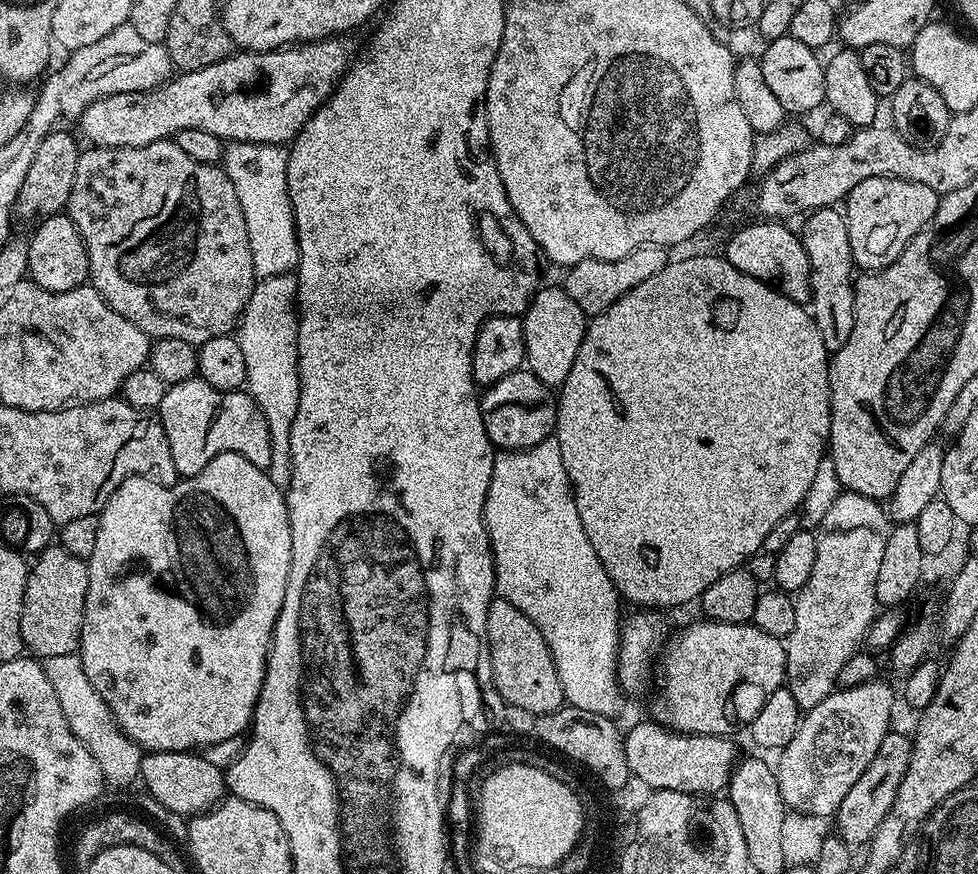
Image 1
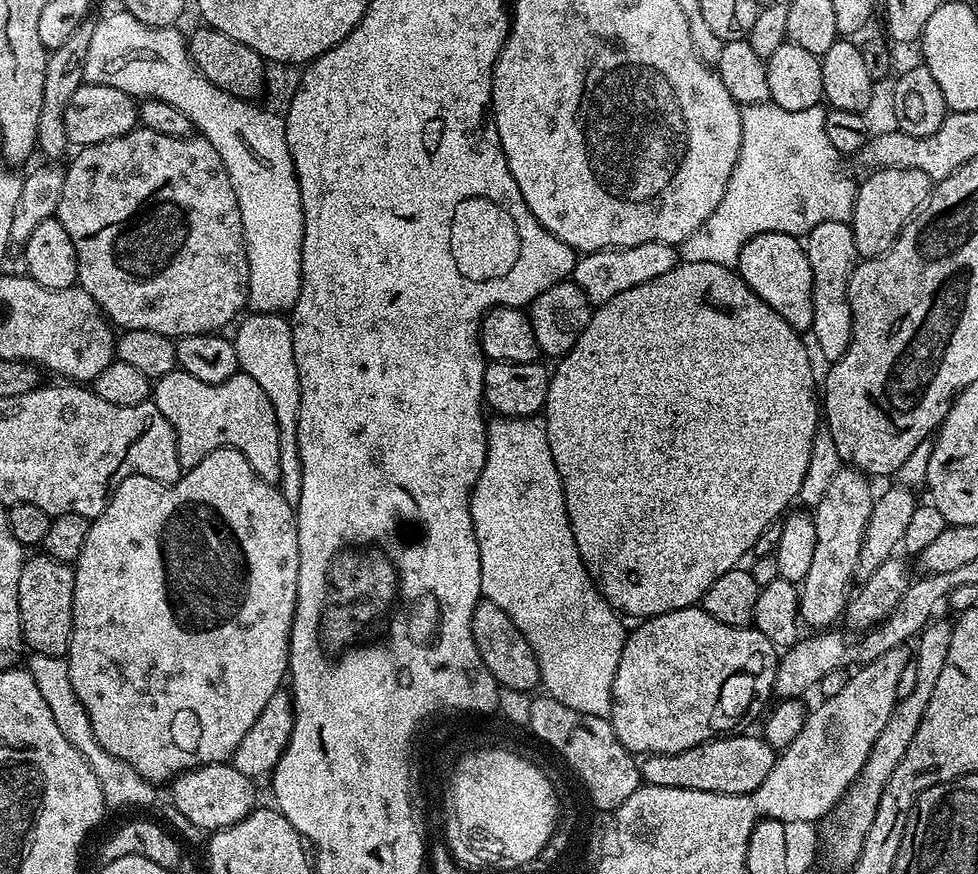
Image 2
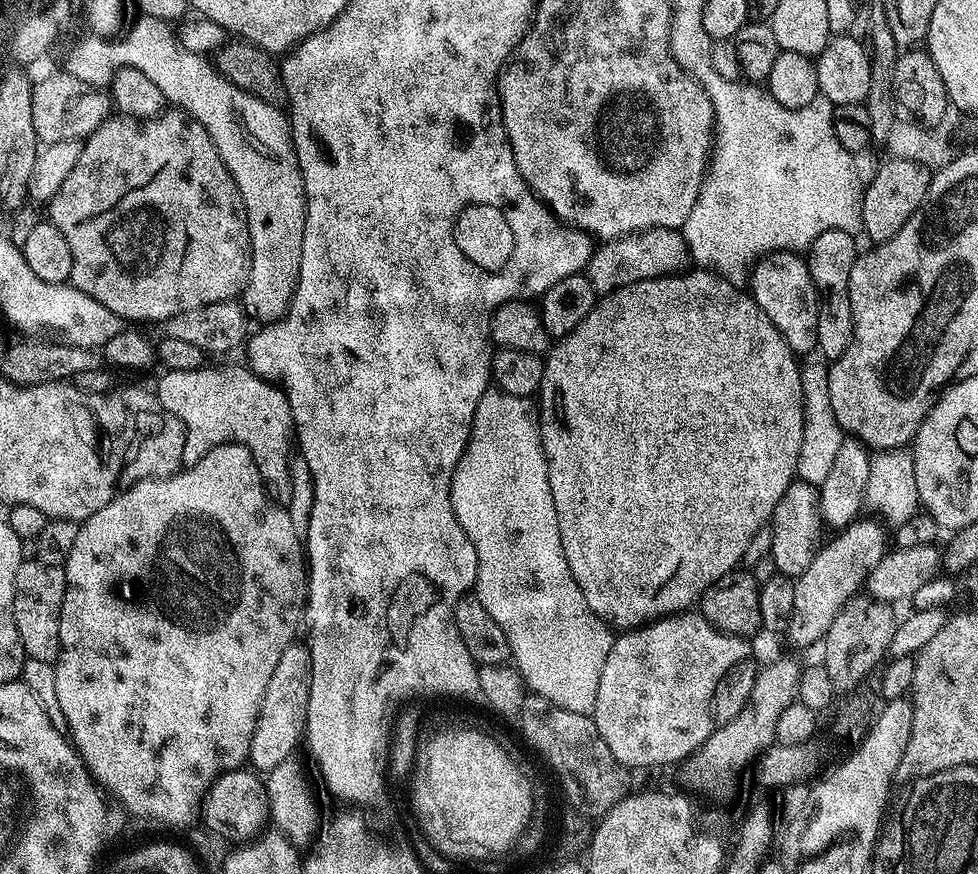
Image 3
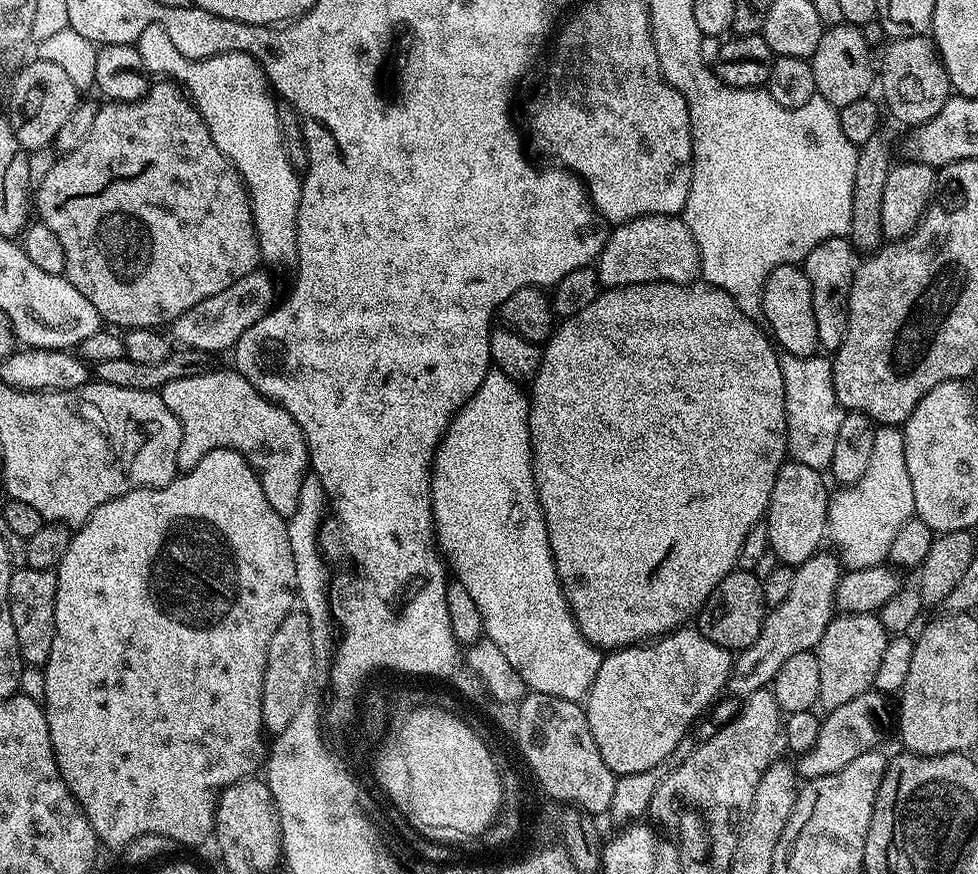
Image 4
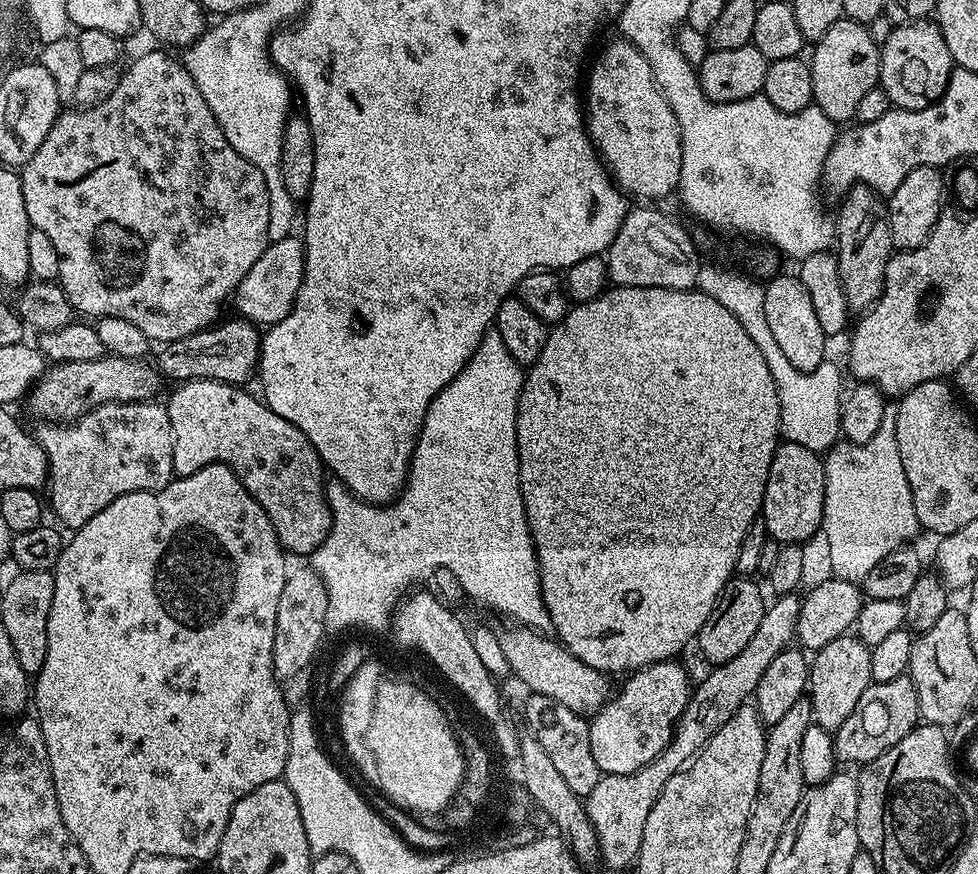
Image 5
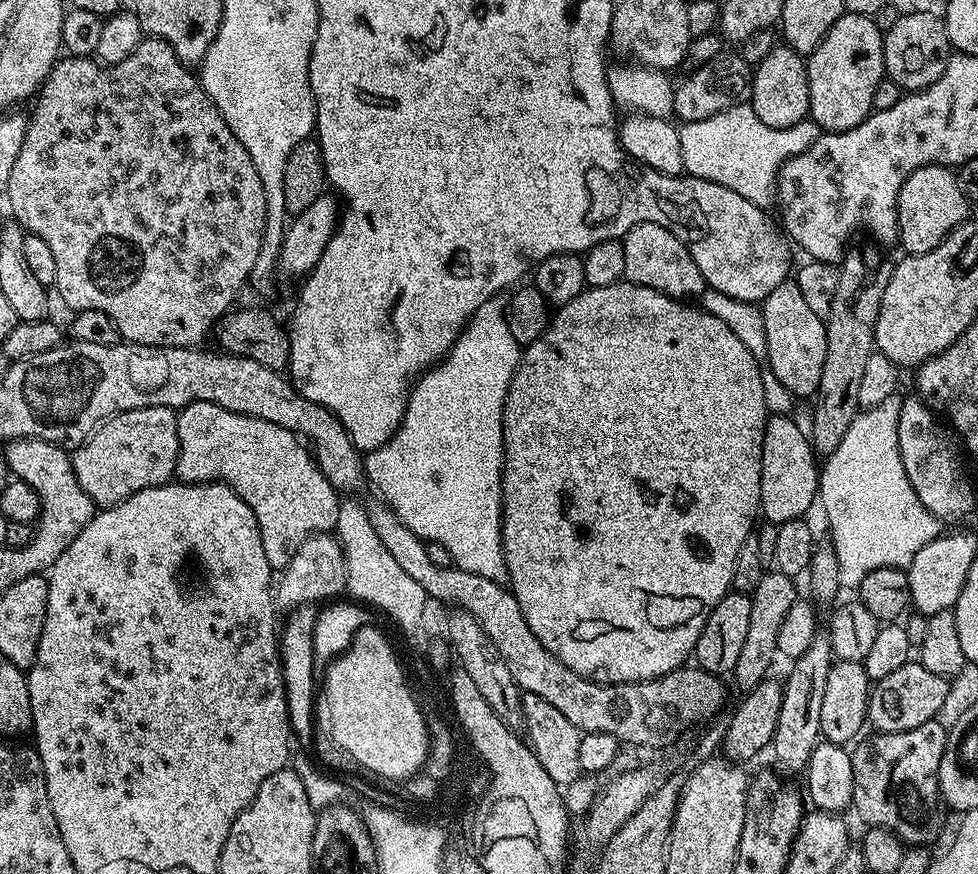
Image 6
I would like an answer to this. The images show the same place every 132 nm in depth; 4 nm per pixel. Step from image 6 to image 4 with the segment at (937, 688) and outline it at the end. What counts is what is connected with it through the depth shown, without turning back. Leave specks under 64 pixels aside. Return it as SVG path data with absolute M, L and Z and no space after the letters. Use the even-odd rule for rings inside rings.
M869 690L858 694L858 698L853 698L851 702L846 702L846 706L831 709L821 719L818 742L814 742L812 749L799 757L799 775L809 781L826 774L834 774L854 762L854 758L860 757L861 754L877 751L884 740L884 731L887 730L888 724L890 728L888 700L889 697L885 693Z

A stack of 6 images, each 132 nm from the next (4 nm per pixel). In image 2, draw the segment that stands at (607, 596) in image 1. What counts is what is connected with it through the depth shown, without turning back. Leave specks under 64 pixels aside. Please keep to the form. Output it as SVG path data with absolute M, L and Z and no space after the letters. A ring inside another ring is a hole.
M496 416L487 421L486 427L488 430L486 462L478 482L472 487L472 500L468 503L468 509L474 522L474 534L478 538L480 595L483 599L494 602L494 606L498 606L498 610L506 610L506 614L510 614L510 622L514 622L514 626L518 626L518 630L522 630L526 642L530 642L530 650L534 650L534 658L540 667L540 684L547 695L562 702L562 706L570 706L570 710L582 710L582 714L611 717L612 687L614 686L614 674L618 674L618 662L622 658L622 646L626 635L626 627L624 628L623 624L625 621L622 619L621 613L604 601L604 596L593 584L592 577L588 575L588 567L584 565L578 554L578 546L574 542L574 534L566 514L564 487L560 481L558 466L554 466L554 454L550 454L550 442L544 421L540 418L526 416Z

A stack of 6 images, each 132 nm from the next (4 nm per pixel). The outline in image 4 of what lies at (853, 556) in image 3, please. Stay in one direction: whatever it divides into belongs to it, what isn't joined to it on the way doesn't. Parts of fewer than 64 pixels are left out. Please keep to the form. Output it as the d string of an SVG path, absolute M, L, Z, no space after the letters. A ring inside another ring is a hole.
M821 550L799 565L794 571L790 594L767 609L758 638L732 661L732 675L726 685L729 693L732 691L737 698L743 698L768 688L793 654L813 651L822 634L826 634L826 626L834 615L836 583L842 575L839 559L835 555L827 556L826 552Z

